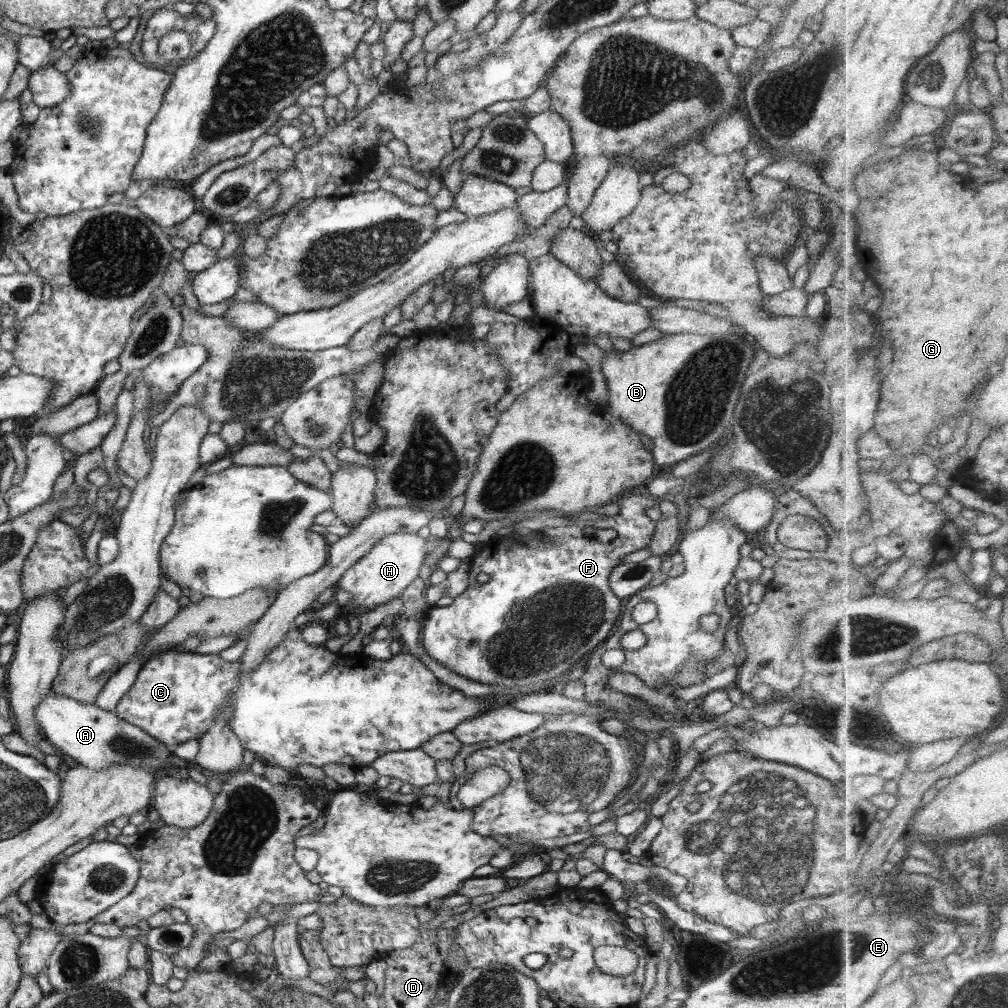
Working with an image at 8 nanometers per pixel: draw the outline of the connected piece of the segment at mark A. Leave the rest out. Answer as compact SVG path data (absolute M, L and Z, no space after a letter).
M53 690L35 708L35 719L44 739L71 756L78 765L92 771L104 771L110 764L132 764L161 777L177 761L171 747L131 722L118 718L114 712L102 710L95 703L82 704Z

